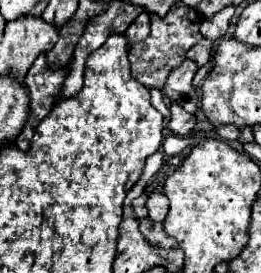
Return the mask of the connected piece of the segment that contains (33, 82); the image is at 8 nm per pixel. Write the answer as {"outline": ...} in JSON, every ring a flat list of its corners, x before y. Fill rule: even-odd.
{"outline":[[40,54,36,58,36,62,32,64,32,68,26,74,26,86,30,90,30,118,26,120,20,136,16,138,16,146,20,150,28,150,30,148,30,140,32,134,36,130,36,124,46,118,62,90,62,84,68,76,68,68,60,68,60,70,50,70,46,66,46,58,44,54]]}

